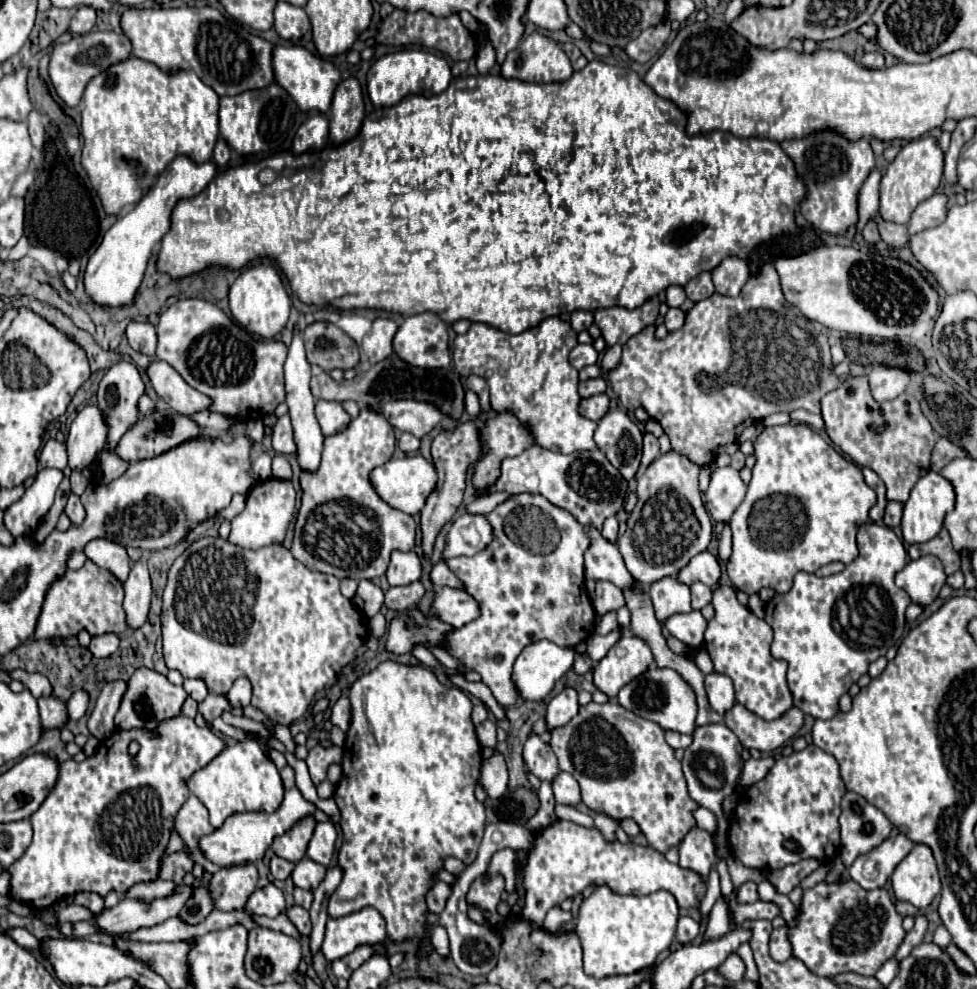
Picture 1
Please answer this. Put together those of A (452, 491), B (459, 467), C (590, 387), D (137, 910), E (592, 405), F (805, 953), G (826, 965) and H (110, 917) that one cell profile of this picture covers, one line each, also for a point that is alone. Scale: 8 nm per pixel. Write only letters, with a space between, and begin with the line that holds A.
A B
C
D H
E
F G

